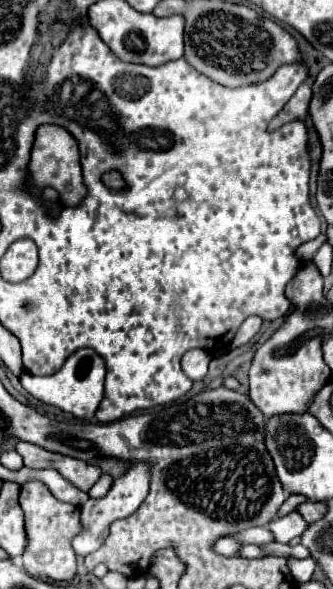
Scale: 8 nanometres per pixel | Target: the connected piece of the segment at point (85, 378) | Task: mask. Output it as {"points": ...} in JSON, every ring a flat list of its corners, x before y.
{"points":[[78,349,74,355,68,357,68,361,64,363,64,367,58,373,54,373,50,377,38,377,38,375,30,375,30,373,22,373,20,383,38,401,54,405,54,407,58,407,62,411,68,411,78,419,90,421,94,417,100,401,102,401,104,361,92,349]]}

